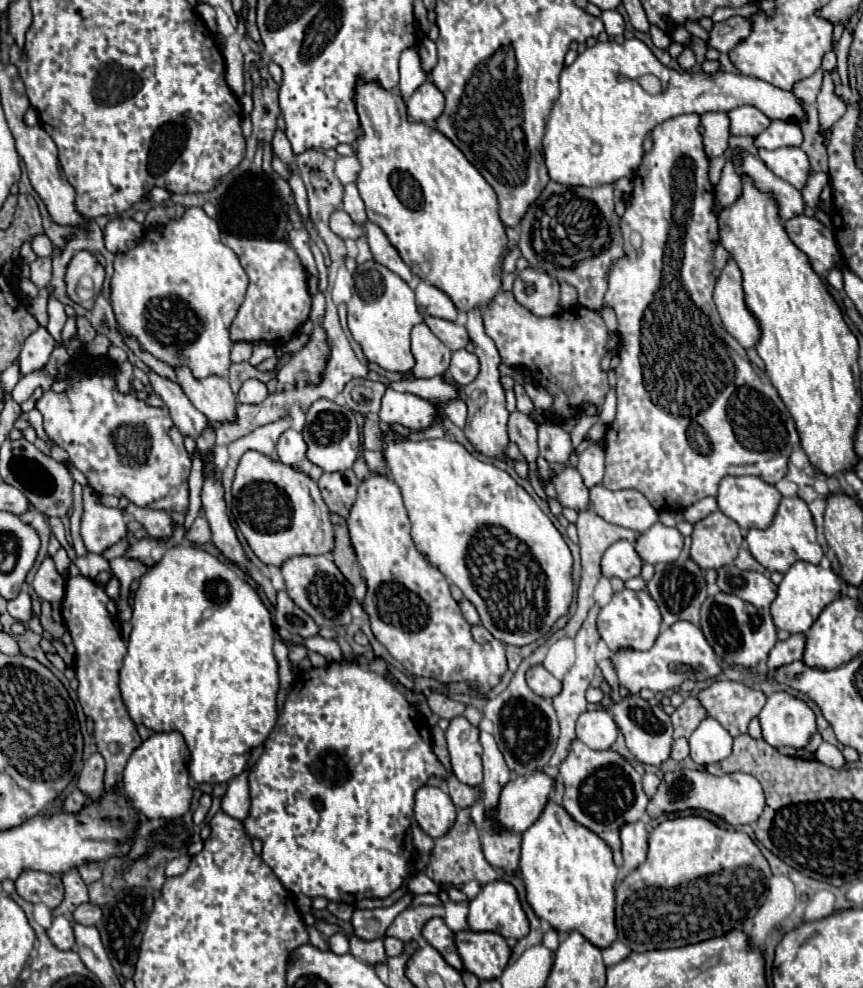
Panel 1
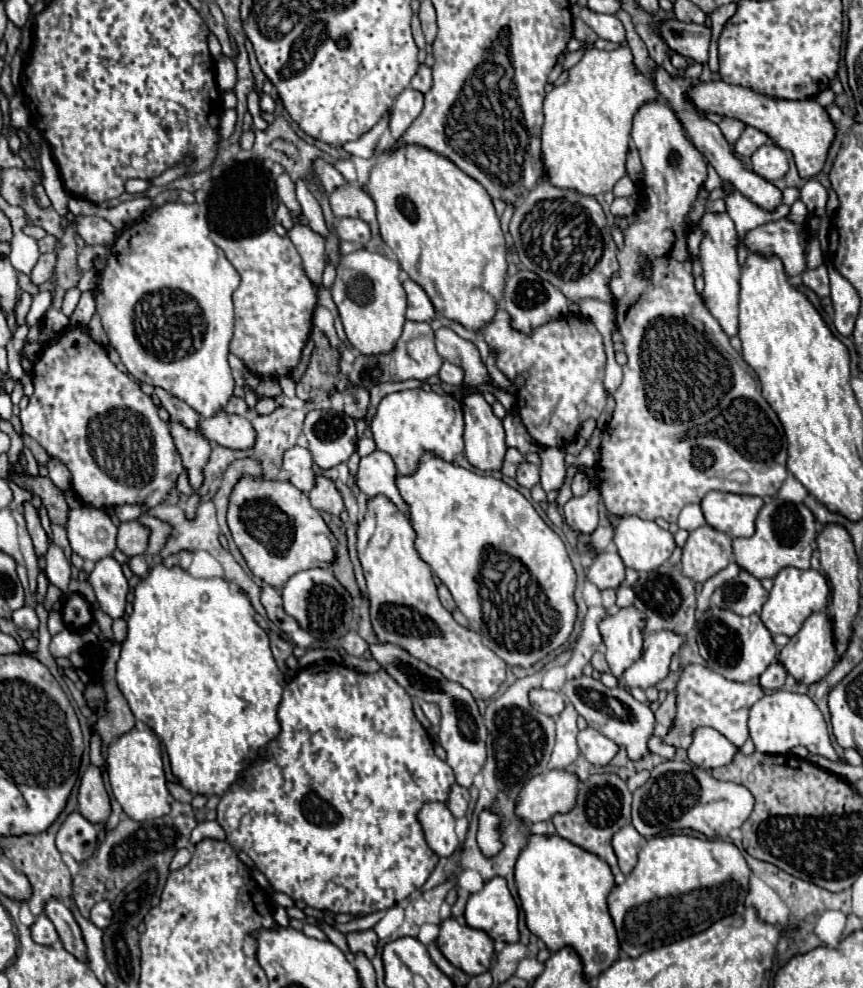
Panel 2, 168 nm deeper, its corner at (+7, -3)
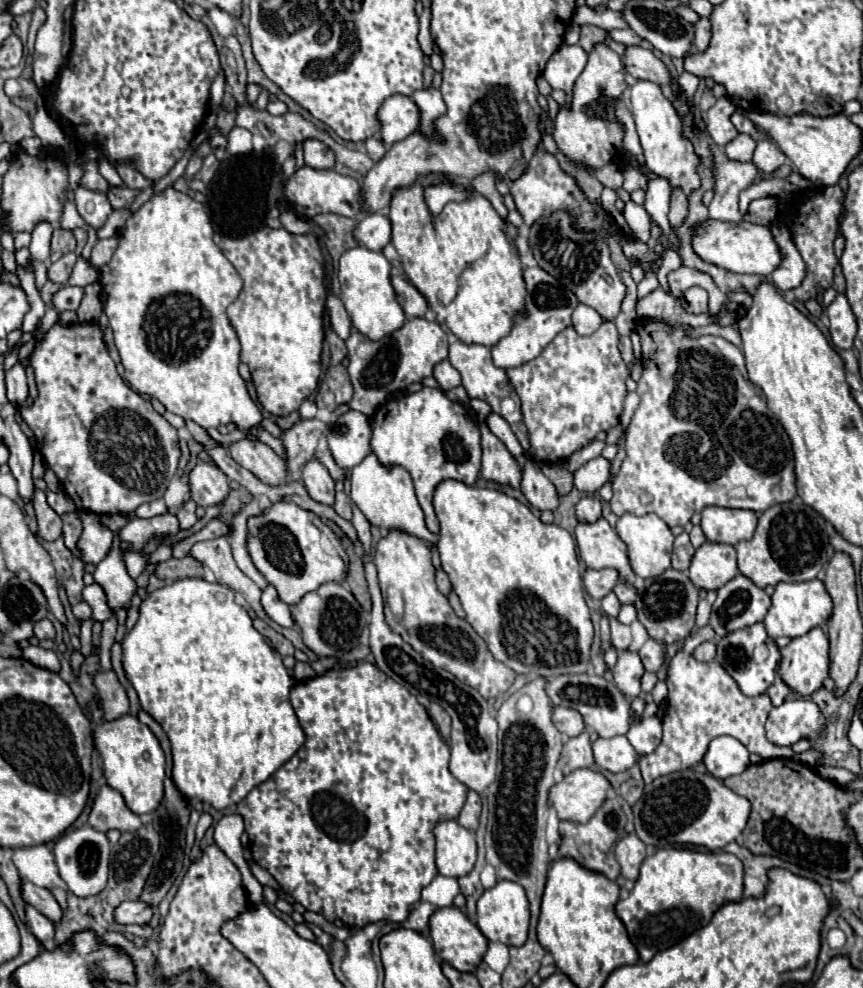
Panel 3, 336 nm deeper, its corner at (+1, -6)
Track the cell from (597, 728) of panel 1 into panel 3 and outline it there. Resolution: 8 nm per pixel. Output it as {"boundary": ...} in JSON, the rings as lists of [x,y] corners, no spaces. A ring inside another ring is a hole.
{"boundary":[[[626,736],[598,738],[596,742],[592,742],[592,750],[596,764],[608,772],[624,772],[632,768],[638,758]]]}

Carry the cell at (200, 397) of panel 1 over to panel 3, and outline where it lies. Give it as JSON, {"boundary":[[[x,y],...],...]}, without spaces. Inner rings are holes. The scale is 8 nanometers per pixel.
{"boundary":[[[242,438],[238,442],[226,444],[228,454],[246,470],[250,470],[264,484],[280,484],[286,476],[284,460],[264,442]]]}

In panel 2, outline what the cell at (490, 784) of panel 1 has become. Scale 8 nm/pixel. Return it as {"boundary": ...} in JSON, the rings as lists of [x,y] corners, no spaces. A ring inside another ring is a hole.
{"boundary":[[[484,811],[480,813],[480,829],[478,829],[478,845],[486,857],[496,855],[502,849],[502,843],[498,839],[498,815]]]}

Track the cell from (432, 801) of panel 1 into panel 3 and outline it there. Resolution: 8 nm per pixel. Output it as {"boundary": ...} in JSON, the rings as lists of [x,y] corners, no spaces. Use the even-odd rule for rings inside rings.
{"boundary":[[[440,820],[434,828],[436,836],[436,866],[444,876],[464,876],[476,862],[474,834],[462,828],[456,820]]]}

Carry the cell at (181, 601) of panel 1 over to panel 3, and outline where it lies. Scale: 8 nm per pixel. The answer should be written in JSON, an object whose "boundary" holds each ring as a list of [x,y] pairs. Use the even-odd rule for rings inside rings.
{"boundary":[[[182,578],[182,580],[176,580],[172,584],[166,584],[166,586],[158,588],[158,590],[154,590],[152,594],[148,594],[142,600],[140,618],[138,618],[136,626],[126,634],[124,642],[122,642],[124,672],[128,672],[128,682],[138,692],[142,710],[148,712],[162,726],[162,730],[170,738],[172,758],[174,758],[174,768],[172,768],[174,784],[180,788],[180,792],[184,796],[196,798],[200,802],[208,802],[216,810],[224,810],[224,808],[234,806],[240,800],[244,800],[244,796],[248,796],[248,792],[252,788],[256,788],[264,780],[268,780],[268,776],[272,776],[272,772],[276,772],[276,768],[280,768],[284,762],[288,762],[298,752],[298,748],[304,744],[304,732],[302,732],[300,722],[296,720],[294,708],[292,708],[292,704],[288,700],[288,694],[290,694],[292,684],[294,684],[292,672],[284,668],[282,656],[264,638],[266,636],[262,636],[252,626],[252,618],[248,616],[248,610],[236,602],[234,592],[228,586],[210,584],[210,582],[202,580],[202,578]]]}

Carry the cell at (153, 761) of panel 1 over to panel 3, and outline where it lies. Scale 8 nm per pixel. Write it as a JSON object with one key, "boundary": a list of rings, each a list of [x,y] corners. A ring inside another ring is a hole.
{"boundary":[[[126,714],[118,720],[102,722],[96,728],[94,742],[104,762],[106,782],[124,796],[126,806],[138,816],[154,812],[164,798],[166,758],[158,738],[150,732],[150,728],[142,724],[136,716]]]}

